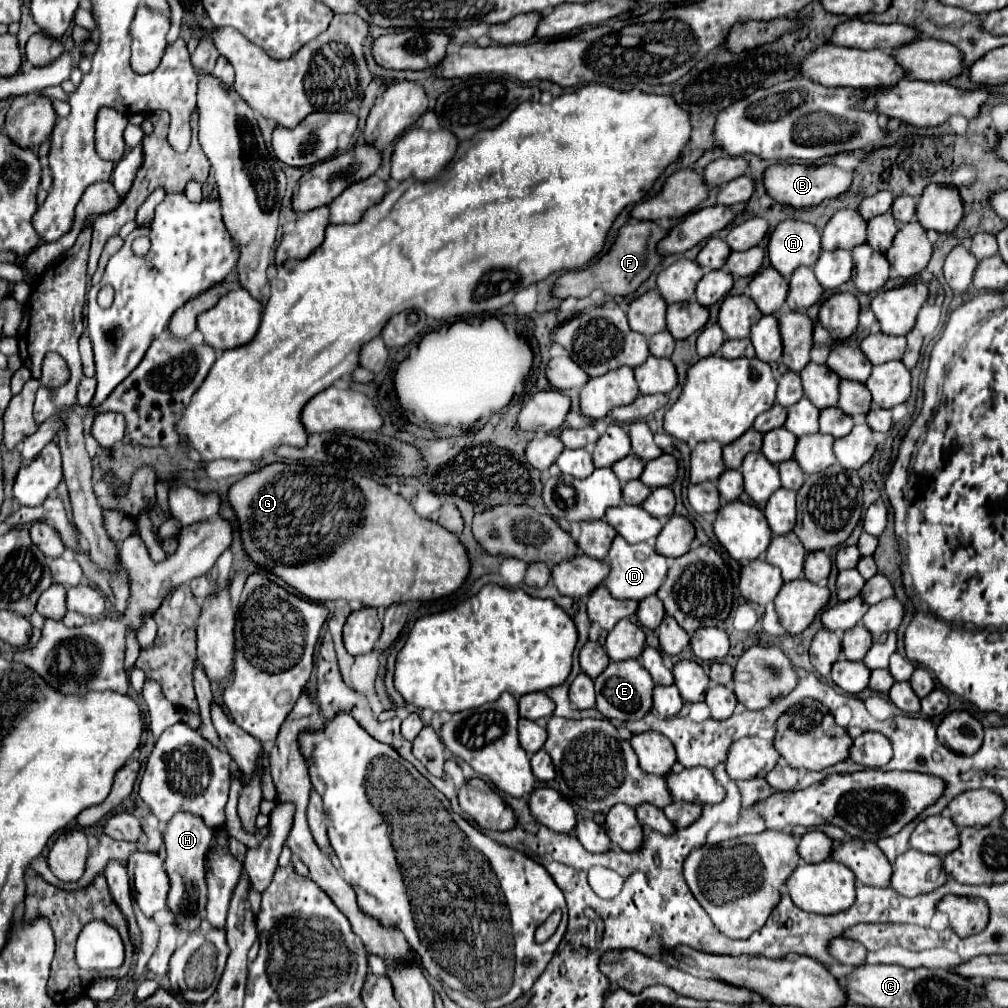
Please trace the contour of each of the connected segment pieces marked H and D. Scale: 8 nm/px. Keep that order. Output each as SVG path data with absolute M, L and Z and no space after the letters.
M177 813L169 823L165 831L165 847L167 847L167 859L165 859L165 871L169 875L169 895L167 895L167 907L175 915L175 925L183 933L191 933L199 929L199 923L205 915L207 905L207 883L205 883L205 859L213 845L213 831L203 823L203 819L189 815L189 813Z
M621 535L615 537L609 555L607 555L607 563L611 567L609 577L603 581L603 585L611 591L611 595L615 599L635 599L641 601L649 595L655 595L657 589L661 587L665 575L667 575L667 559L663 555L659 555L655 551L655 547L651 543L627 543Z

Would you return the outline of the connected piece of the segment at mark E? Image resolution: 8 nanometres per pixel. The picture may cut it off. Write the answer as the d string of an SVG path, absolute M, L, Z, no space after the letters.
M627 659L619 663L609 663L609 667L595 679L595 693L597 693L597 711L607 719L617 721L639 721L643 719L651 707L651 691L655 689L655 683L647 669L641 667L637 659Z

